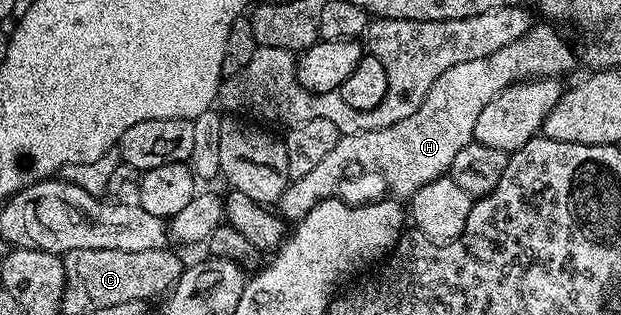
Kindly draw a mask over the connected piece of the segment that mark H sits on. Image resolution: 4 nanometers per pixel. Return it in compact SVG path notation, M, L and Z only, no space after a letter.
M548 23L533 24L526 35L494 51L494 55L486 55L482 59L470 59L466 63L450 67L450 71L442 71L434 87L430 87L422 107L418 107L414 115L378 131L343 134L333 150L318 163L317 167L314 167L309 174L295 178L282 193L278 202L281 218L286 221L290 219L289 222L292 223L303 220L316 205L337 194L337 187L346 176L352 177L362 172L380 173L385 179L387 188L392 193L396 192L397 194L393 194L400 199L411 198L412 194L426 187L426 183L445 176L452 168L454 155L458 155L458 151L462 151L462 147L466 147L474 139L474 127L478 123L478 115L482 115L482 107L486 107L490 99L497 97L506 86L514 85L521 79L560 79L563 78L563 73L570 72L575 65L578 65L578 57L573 46L571 49L564 42L563 35L556 29L559 28Z

